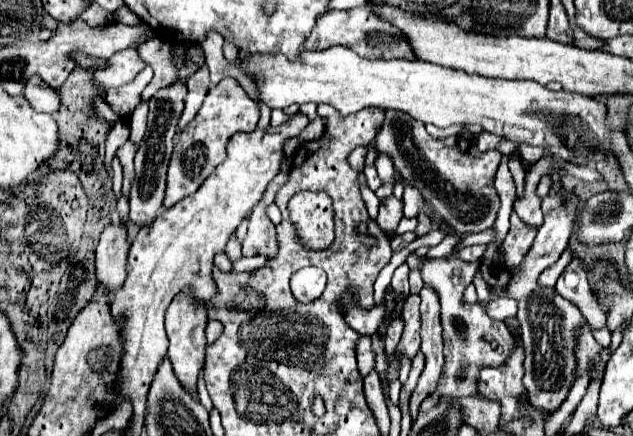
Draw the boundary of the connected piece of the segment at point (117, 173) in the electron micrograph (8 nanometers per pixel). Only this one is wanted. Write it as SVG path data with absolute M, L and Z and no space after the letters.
M115 156L112 161L112 181L113 181L113 191L118 200L121 196L123 171L117 156Z

